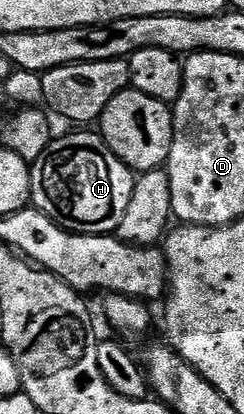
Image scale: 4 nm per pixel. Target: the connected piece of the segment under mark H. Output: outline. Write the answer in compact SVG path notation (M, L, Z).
M74 130L71 136L62 136L51 139L50 144L43 153L40 154L37 161L30 164L30 204L37 208L38 211L43 212L53 224L59 224L65 232L78 232L82 236L105 236L107 234L117 233L120 224L120 218L124 216L124 210L128 208L128 202L132 198L132 190L134 189L134 182L136 174L124 162L120 162L120 158L116 158L116 154L112 154L109 146L102 141L101 135L90 133L90 130Z

